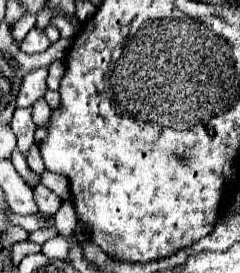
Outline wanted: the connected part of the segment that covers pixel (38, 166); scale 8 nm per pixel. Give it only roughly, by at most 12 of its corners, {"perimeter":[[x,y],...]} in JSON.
{"perimeter":[[37,144],[29,148],[27,164],[33,172],[45,170]]}

